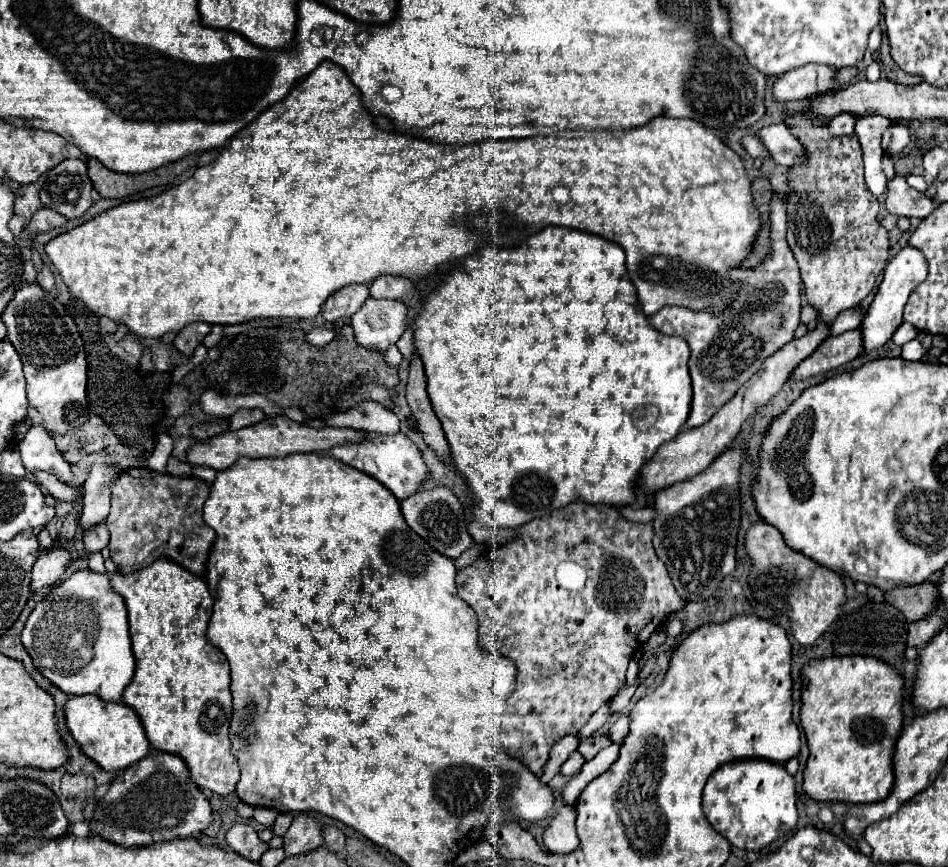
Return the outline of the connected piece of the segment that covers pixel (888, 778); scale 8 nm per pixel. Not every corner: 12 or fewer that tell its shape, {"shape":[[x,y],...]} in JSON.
{"shape":[[811,660],[803,790],[873,804],[895,784],[903,676]]}

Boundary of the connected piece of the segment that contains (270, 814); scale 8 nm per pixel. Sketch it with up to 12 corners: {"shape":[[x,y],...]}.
{"shape":[[255,808],[253,818],[259,824],[273,826],[277,810]]}

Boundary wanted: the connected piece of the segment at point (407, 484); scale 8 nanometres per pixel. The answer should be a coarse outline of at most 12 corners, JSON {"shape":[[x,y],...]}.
{"shape":[[403,432],[365,434],[327,454],[397,500],[429,476]]}

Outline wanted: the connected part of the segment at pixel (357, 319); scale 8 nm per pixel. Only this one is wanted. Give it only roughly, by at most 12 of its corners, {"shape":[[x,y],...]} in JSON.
{"shape":[[369,298],[351,316],[355,342],[387,350],[407,328],[407,306]]}

